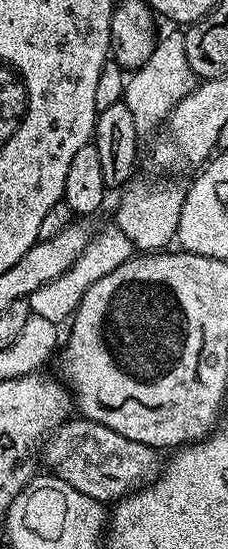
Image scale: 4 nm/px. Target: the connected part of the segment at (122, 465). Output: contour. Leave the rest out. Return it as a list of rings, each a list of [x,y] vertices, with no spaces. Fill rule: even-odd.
[[[71,417],[47,438],[40,451],[41,458],[46,458],[50,466],[49,474],[55,479],[62,479],[72,489],[80,489],[103,505],[137,491],[139,487],[153,483],[160,474],[159,452],[140,441],[128,441],[120,437],[108,425],[100,425],[91,419]]]

